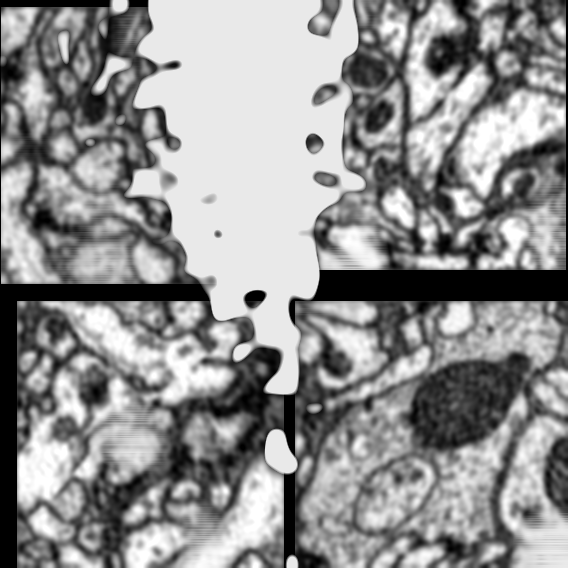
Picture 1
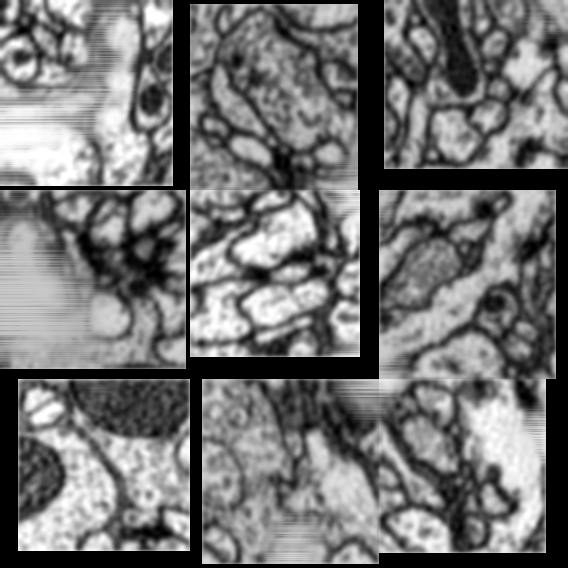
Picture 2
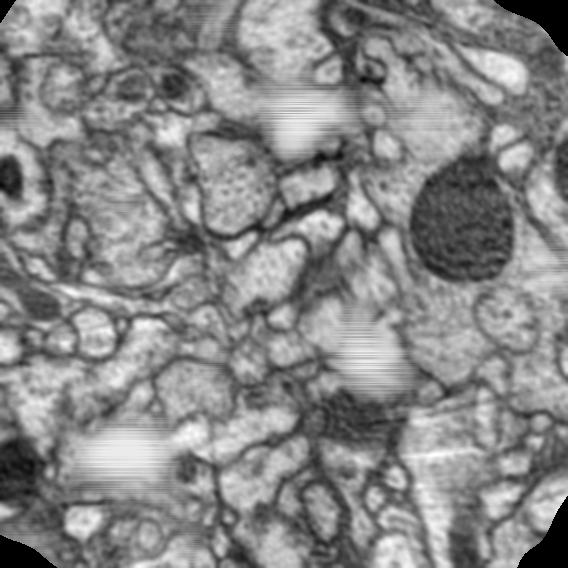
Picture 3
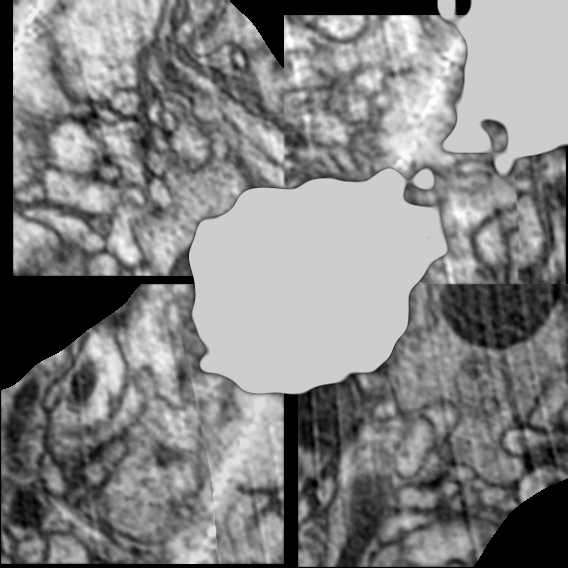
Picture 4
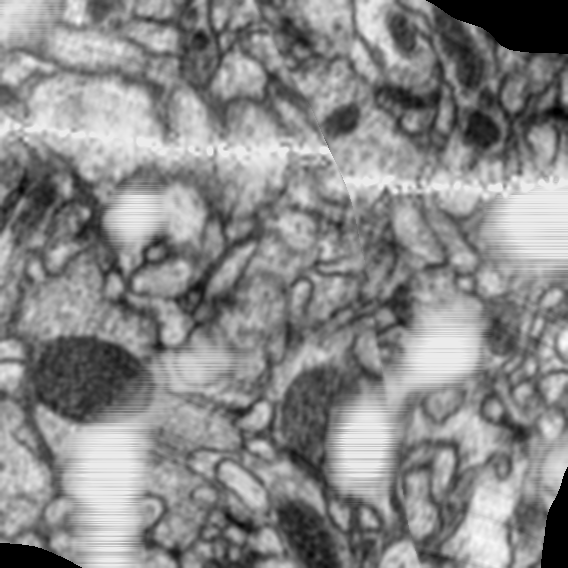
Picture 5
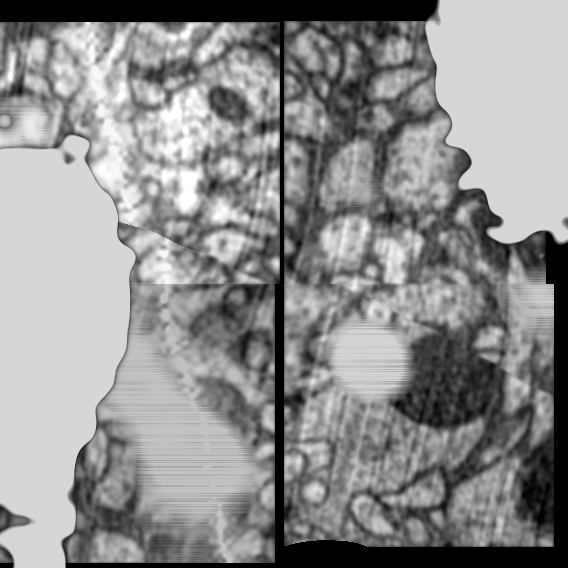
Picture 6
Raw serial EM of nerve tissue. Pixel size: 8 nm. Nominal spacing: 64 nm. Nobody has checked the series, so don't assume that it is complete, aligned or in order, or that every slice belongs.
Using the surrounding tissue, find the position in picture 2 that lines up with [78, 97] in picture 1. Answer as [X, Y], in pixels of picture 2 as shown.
[479, 65]

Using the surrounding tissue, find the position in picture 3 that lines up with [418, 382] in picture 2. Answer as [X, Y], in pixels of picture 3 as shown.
[286, 474]

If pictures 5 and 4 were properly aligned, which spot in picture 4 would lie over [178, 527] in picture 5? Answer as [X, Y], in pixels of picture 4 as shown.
[499, 467]

